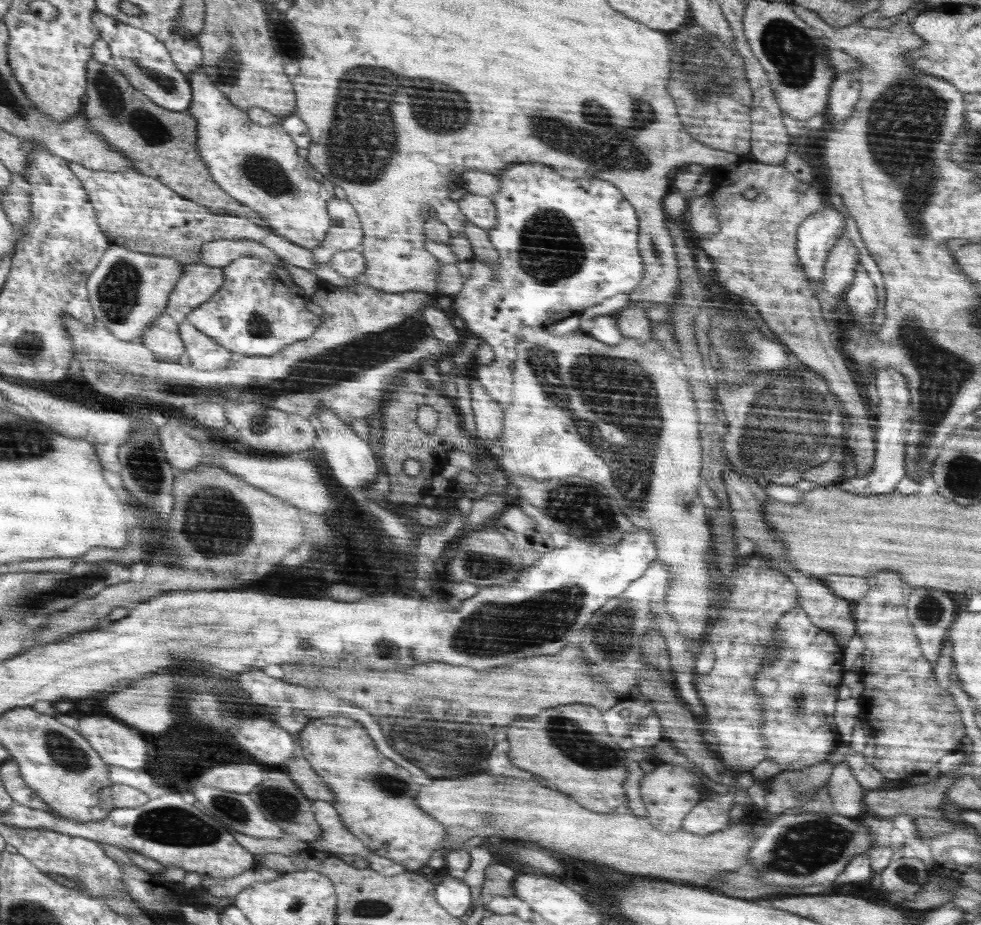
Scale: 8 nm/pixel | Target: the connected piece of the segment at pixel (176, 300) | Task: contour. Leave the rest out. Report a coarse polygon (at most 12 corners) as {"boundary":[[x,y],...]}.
{"boundary":[[223,267],[183,270],[166,314],[177,324],[225,282]]}

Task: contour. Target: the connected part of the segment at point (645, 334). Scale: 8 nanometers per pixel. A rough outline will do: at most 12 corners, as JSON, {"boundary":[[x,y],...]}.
{"boundary":[[650,302],[629,304],[616,314],[621,335],[645,343],[654,323]]}

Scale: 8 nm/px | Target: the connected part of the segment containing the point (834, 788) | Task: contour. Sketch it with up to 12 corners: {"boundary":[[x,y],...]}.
{"boundary":[[846,763],[827,784],[834,812],[857,818],[866,791]]}

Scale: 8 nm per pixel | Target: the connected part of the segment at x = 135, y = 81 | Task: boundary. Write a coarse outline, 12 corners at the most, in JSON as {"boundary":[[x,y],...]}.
{"boundary":[[99,10],[111,64],[152,102],[182,112],[190,79],[155,35]]}

